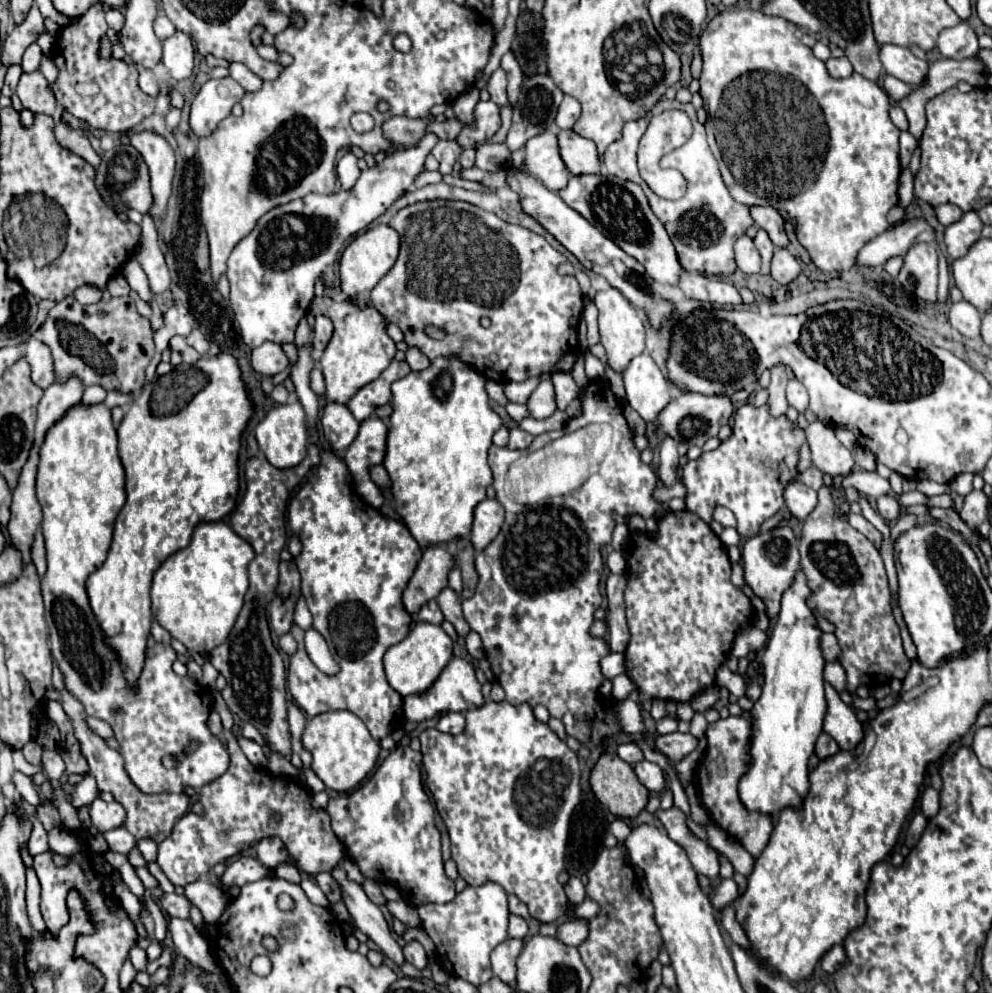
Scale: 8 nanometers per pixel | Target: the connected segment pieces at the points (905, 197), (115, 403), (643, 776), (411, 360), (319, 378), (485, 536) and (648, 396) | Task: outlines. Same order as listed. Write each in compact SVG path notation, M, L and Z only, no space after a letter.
M909 167L901 171L897 195L899 195L899 205L901 207L907 207L915 199L915 195L913 195L913 175L911 175L911 169Z
M107 393L107 399L103 401L107 409L113 409L113 407L119 407L119 405L129 405L133 401L133 395L121 395L121 393Z
M639 761L633 765L635 775L639 777L639 781L651 791L651 793L661 793L667 785L665 785L665 775L661 771L659 765L651 763L651 761Z
M409 347L409 351L407 351L407 363L409 363L409 367L413 371L423 371L423 369L427 369L431 365L431 361L419 349L415 349L415 347Z
M317 365L317 367L313 369L313 373L311 373L311 389L313 389L319 397L325 395L325 381L323 381L323 375L321 375L319 365Z
M483 499L475 507L475 519L471 529L471 541L477 551L483 551L499 533L503 525L503 505L497 499Z
M641 353L629 363L629 367L623 371L623 383L625 401L647 423L653 423L659 411L671 401L669 383L647 353Z

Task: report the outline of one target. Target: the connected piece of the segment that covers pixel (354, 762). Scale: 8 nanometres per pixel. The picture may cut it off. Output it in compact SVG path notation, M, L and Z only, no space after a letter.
M329 711L307 721L303 733L303 747L311 751L311 769L319 775L327 789L345 793L357 787L375 767L377 755L381 751L379 743L369 735L365 723L349 711Z

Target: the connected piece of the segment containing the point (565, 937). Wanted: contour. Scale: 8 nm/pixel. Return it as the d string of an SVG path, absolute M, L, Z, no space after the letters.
M571 919L571 921L563 923L561 927L557 927L555 937L565 945L579 947L587 939L587 921L585 919L575 919L575 921Z

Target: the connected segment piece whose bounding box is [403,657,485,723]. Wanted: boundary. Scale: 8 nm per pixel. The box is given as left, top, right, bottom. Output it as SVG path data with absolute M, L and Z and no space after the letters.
M453 657L429 691L425 691L423 695L409 695L403 699L403 711L405 711L407 721L419 723L419 721L435 717L441 711L469 711L469 709L481 707L483 703L485 703L485 699L481 695L481 685L475 679L473 665L467 663L465 659Z

